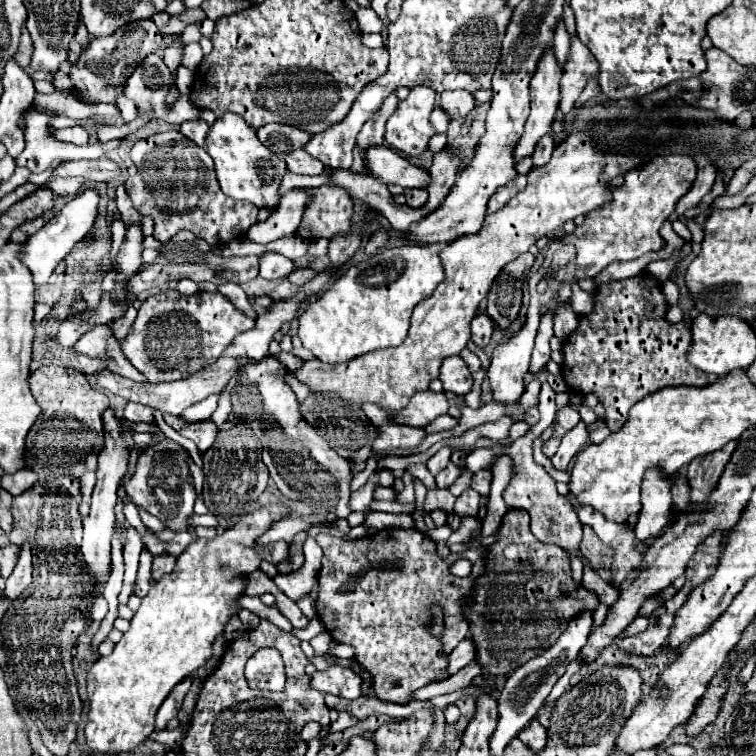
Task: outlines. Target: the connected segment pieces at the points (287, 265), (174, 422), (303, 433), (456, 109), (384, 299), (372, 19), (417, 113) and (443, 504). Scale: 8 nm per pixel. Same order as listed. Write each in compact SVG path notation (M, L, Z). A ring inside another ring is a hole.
M265 253L261 257L261 277L263 279L281 279L281 277L287 277L291 275L293 271L293 261L279 255L279 253Z
M163 415L163 419L167 421L167 425L171 425L175 431L179 431L183 437L195 441L199 455L203 455L215 441L217 437L217 425L213 421L201 421L197 425L185 425L185 421L181 421L181 417L169 417Z
M267 357L265 361L235 373L227 385L227 391L233 391L233 413L241 415L245 425L263 441L263 463L287 499L317 507L323 505L325 513L335 513L339 519L345 519L351 513L351 463L333 451L313 427L301 421L301 415L297 413L297 397L291 387L285 385L283 375L285 367L275 357Z
M449 91L439 95L439 103L451 117L463 117L475 107L475 97L469 91Z
M403 245L395 249L385 249L373 255L369 261L349 267L349 271L341 275L331 289L327 289L319 299L309 303L307 311L299 317L299 339L303 341L303 347L313 351L313 355L323 363L345 363L375 349L397 347L407 337L415 305L431 297L431 293L443 279L445 279L443 263L439 255L431 251L431 247Z
M359 9L357 11L357 21L359 21L359 27L361 27L361 32L366 33L381 33L381 19L373 13L373 9Z
M422 85L412 88L409 97L399 101L397 111L387 121L385 141L389 147L411 157L419 157L429 149L429 139L437 133L429 123L436 96L433 89Z
M448 489L428 490L424 502L424 513L430 513L431 508L444 508L447 516L450 516L456 501Z

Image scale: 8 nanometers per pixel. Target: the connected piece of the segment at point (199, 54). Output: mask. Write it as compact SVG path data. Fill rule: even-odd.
M189 43L183 51L183 65L191 71L197 69L197 65L201 63L203 59L203 51L201 51L201 45L199 43Z

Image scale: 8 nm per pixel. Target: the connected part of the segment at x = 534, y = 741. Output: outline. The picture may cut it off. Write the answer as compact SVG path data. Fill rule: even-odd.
M535 719L531 721L529 727L525 727L521 733L519 733L519 739L533 751L533 753L539 753L545 749L547 745L547 731L541 727L541 723Z

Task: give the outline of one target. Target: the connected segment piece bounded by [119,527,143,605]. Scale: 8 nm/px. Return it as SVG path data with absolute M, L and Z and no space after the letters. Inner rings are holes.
M129 527L127 529L127 545L123 549L123 555L125 555L125 581L123 581L123 589L119 593L119 605L127 605L131 593L133 593L141 549L143 549L141 537L137 535L137 531L133 527Z

